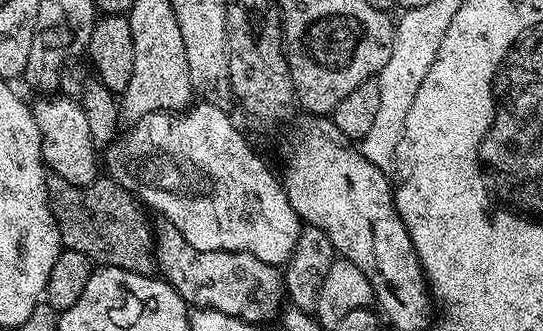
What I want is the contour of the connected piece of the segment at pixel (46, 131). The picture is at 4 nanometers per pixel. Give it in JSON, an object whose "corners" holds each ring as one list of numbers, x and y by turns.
{"corners":[[47,95,33,105,37,131,41,135,43,164,50,172,63,176,71,184,89,185,95,182,101,173,101,161,95,153,93,135,89,135,89,123,85,120,85,111,78,100,62,95]]}

